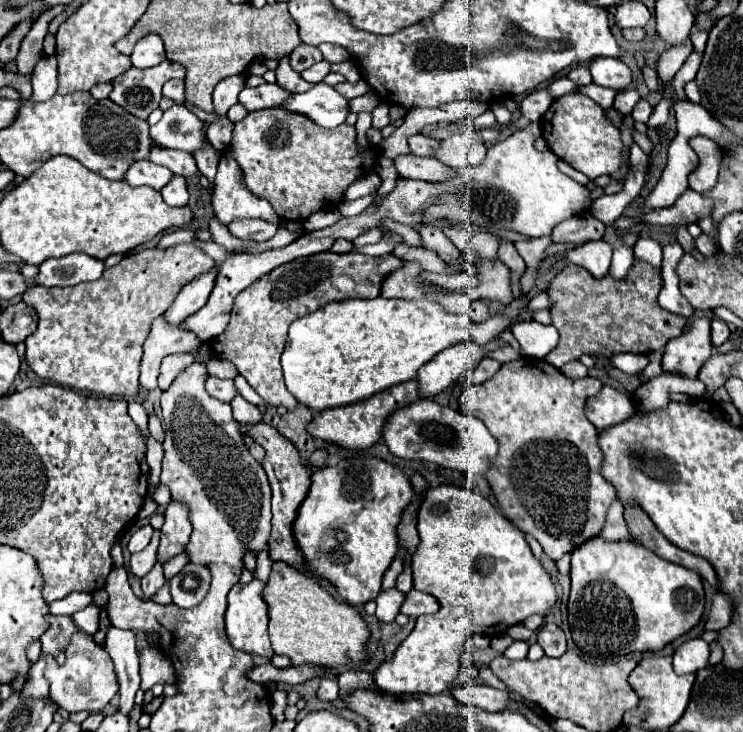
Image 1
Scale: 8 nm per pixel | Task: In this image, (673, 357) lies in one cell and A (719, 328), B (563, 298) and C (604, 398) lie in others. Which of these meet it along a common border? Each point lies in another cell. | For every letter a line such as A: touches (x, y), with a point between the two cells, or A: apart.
A: touches (710, 334)
B: touches (678, 335)
C: apart

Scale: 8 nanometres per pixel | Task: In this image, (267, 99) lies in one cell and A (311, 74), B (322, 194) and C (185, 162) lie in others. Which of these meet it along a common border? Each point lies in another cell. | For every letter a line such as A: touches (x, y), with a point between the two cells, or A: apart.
A: apart
B: touches (263, 108)
C: apart

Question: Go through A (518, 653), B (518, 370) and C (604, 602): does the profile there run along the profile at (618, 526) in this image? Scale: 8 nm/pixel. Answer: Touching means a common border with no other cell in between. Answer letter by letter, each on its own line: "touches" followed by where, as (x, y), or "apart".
A: apart
B: touches (606, 517)
C: touches (613, 540)

